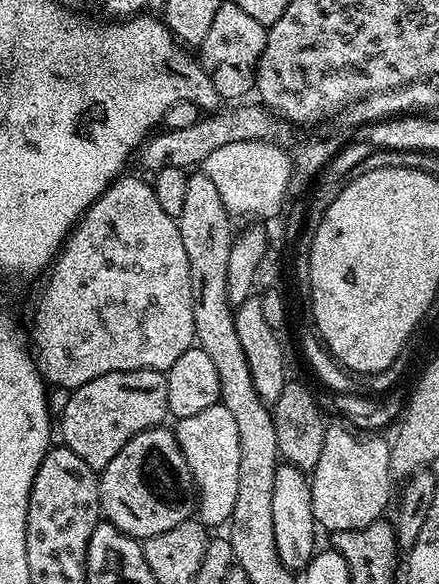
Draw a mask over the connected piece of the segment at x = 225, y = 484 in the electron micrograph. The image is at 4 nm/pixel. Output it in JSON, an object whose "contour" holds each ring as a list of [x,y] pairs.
{"contour":[[[221,402],[201,410],[201,414],[180,416],[174,421],[173,431],[185,462],[195,479],[197,516],[204,525],[226,525],[237,502],[237,478],[241,448],[237,438],[237,422]]]}

